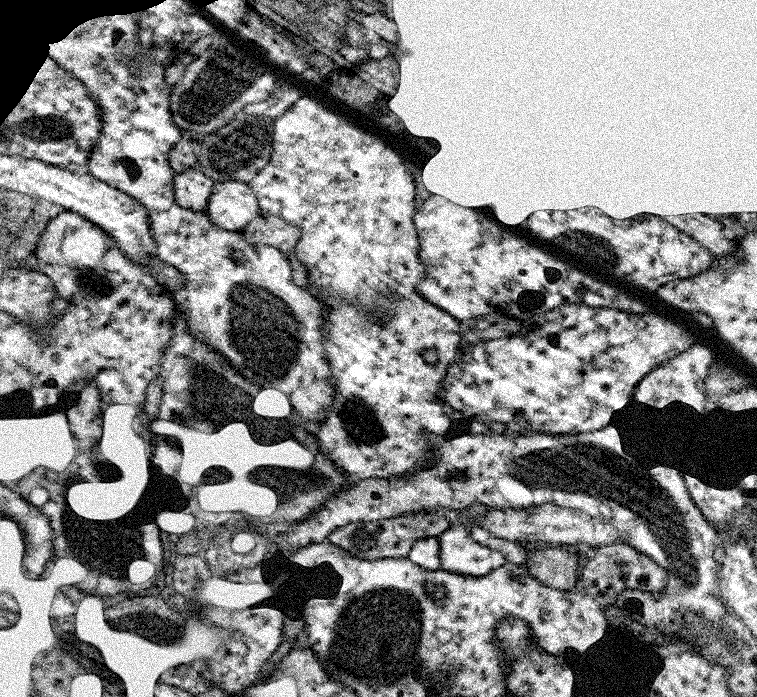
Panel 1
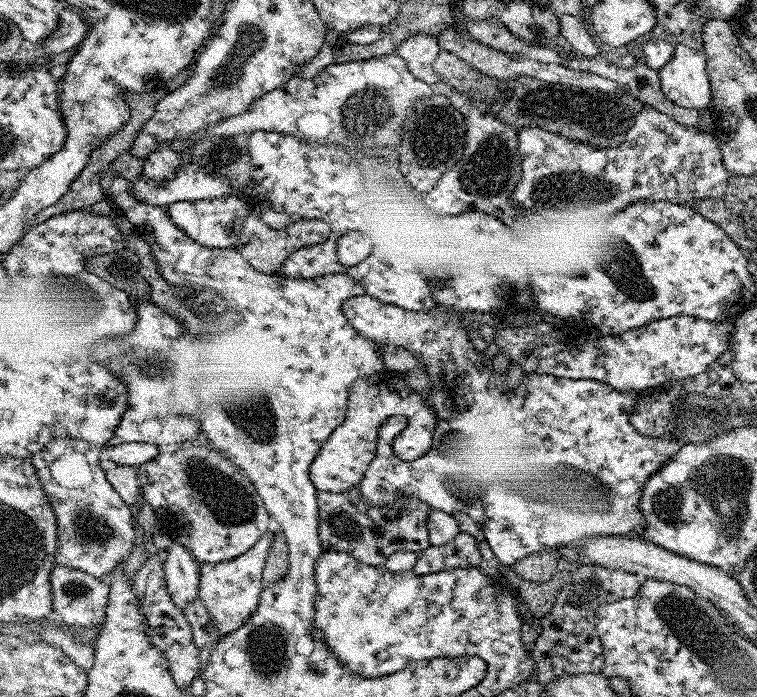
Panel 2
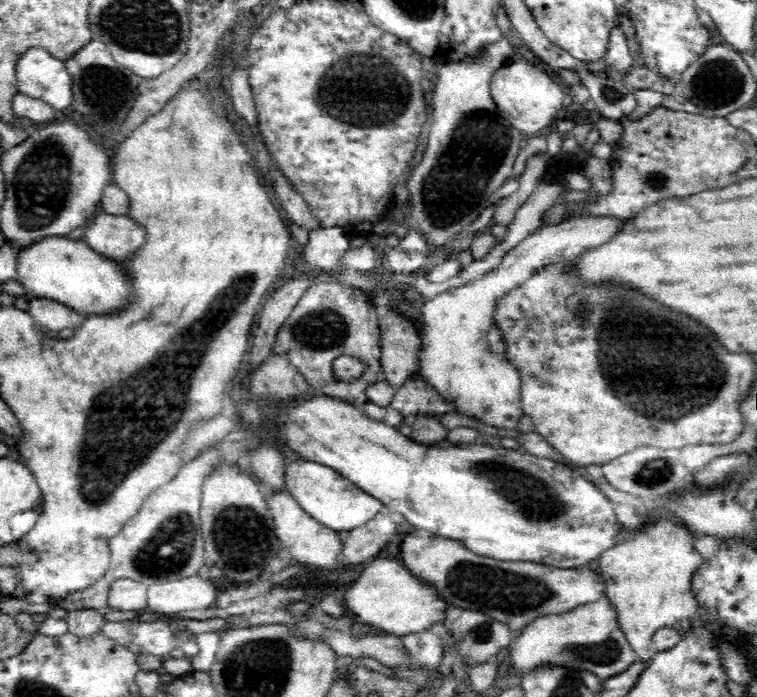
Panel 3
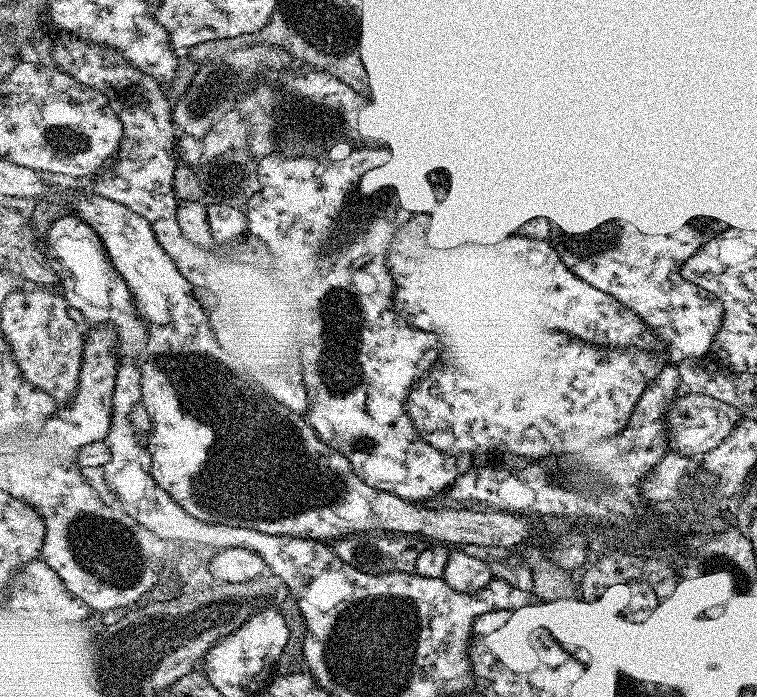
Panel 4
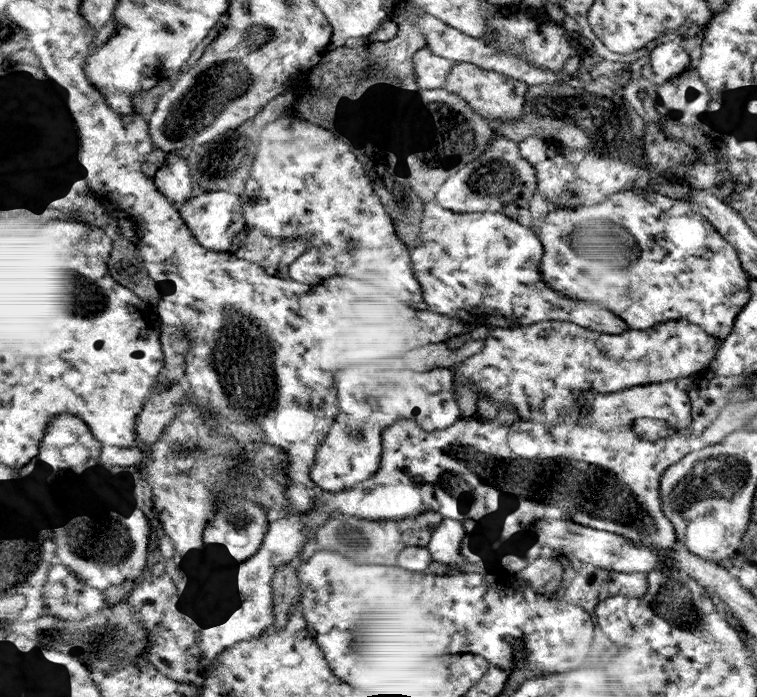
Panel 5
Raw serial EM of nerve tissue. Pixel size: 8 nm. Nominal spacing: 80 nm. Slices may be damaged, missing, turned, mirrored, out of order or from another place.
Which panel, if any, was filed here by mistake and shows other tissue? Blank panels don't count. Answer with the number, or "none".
3

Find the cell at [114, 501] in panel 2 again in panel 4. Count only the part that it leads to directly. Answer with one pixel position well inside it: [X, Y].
[107, 557]

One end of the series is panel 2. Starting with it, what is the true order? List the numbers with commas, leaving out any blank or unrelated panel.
2, 5, 1, 4

